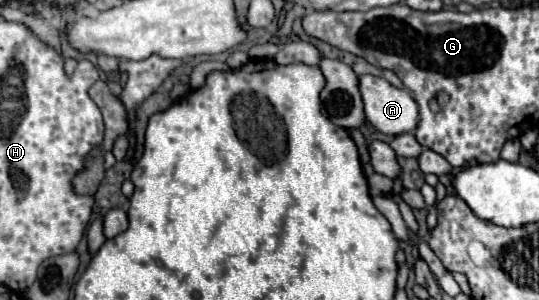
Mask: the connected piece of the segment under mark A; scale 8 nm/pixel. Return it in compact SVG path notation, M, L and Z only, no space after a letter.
M358 77L360 95L364 101L366 121L380 133L414 133L416 131L416 101L406 89L392 87L384 77Z

